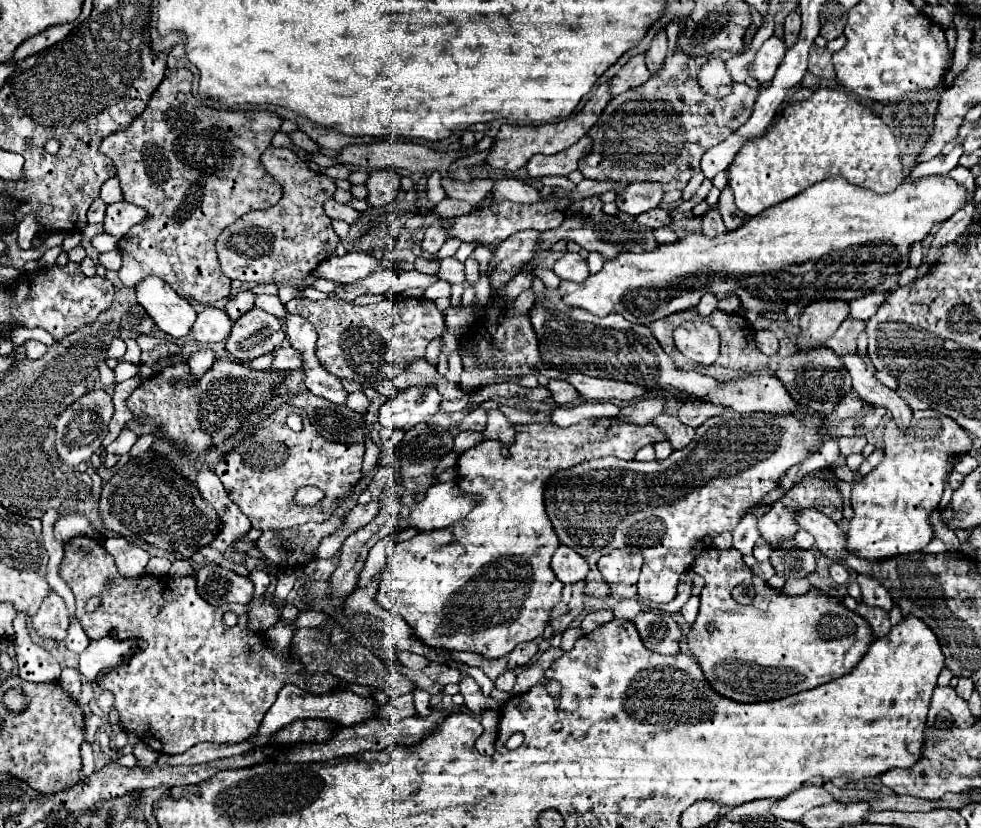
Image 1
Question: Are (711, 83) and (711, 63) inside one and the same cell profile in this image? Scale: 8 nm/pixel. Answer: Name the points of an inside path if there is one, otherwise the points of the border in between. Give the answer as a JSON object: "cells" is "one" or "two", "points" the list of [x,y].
{"cells":"one","points":[[713,73]]}

